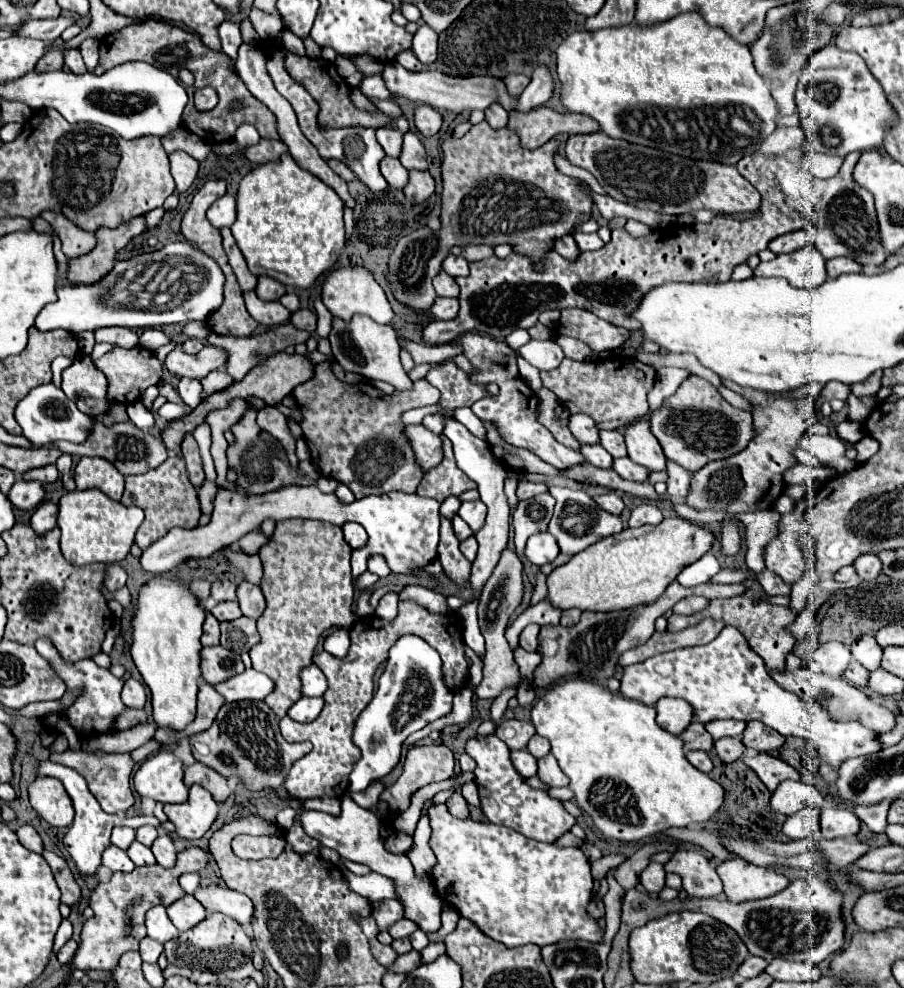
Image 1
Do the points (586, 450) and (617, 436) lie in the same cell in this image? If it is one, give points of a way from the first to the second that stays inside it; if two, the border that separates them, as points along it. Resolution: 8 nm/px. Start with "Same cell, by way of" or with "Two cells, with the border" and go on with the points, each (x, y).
Two cells, with the border (600, 443), (614, 458)

